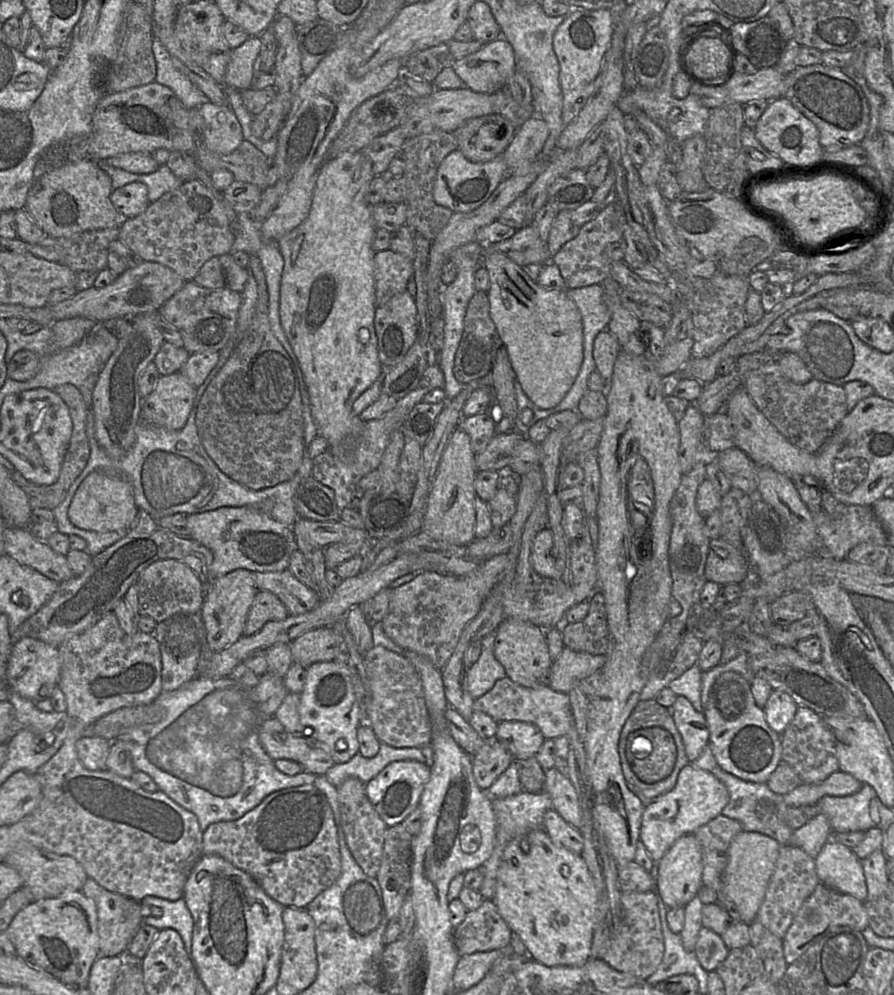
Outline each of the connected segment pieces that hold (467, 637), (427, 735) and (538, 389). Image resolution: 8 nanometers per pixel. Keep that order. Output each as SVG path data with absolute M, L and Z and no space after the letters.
M468 624L464 628L448 663L442 669L441 673L447 703L465 721L469 721L473 712L473 698L465 690L462 681L462 675L464 673L463 655L471 644L473 636L471 626Z
M373 646L363 658L369 680L371 729L380 743L396 748L422 748L431 742L431 724L422 682L413 664L382 646Z
M487 251L483 265L490 276L488 299L490 316L507 349L512 369L523 391L538 409L556 406L575 381L583 362L583 325L581 314L567 291L548 290L533 281L525 269L505 254Z

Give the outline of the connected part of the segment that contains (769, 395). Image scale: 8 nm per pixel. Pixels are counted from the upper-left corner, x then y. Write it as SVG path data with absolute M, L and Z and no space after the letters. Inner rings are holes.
M777 363L766 364L749 372L744 388L777 430L792 444L809 453L817 453L849 413L843 385L815 378L804 384L796 384L784 376Z

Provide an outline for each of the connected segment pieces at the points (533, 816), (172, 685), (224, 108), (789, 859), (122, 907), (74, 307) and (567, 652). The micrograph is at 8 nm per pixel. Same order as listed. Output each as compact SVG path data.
M521 791L518 794L504 798L491 798L491 803L496 817L496 837L491 857L480 867L484 879L479 892L484 899L492 899L495 894L497 871L505 846L516 836L524 836L533 829L543 828L545 813L553 809L552 798L547 792L532 794Z
M204 599L199 606L199 611L191 614L177 614L156 625L153 635L159 643L162 663L162 692L178 689L184 683L196 677L196 668L199 661L201 649L206 640L203 625L200 620L200 611Z
M208 102L199 109L205 123L203 141L206 148L221 155L233 152L244 137L242 127L230 106Z
M780 845L774 872L770 877L764 900L754 921L759 922L772 934L783 940L798 910L813 893L818 883L814 858L798 847Z
M88 877L81 890L97 907L100 953L118 956L127 948L136 934L130 929L128 909L131 899L110 892Z
M143 261L134 268L126 269L117 276L114 282L104 288L95 288L77 292L73 297L56 303L45 305L54 319L84 317L102 323L114 318L132 318L134 316L157 312L185 284L185 280L168 267Z
M564 646L561 654L550 667L548 685L554 691L568 693L569 690L579 685L582 679L601 670L605 660L604 654L592 655L576 652Z

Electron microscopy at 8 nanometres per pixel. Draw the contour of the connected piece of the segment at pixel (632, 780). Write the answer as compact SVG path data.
M655 699L639 701L623 726L618 750L626 784L629 790L640 799L644 807L673 790L680 771L690 764L681 735L674 723L671 708L660 705Z

